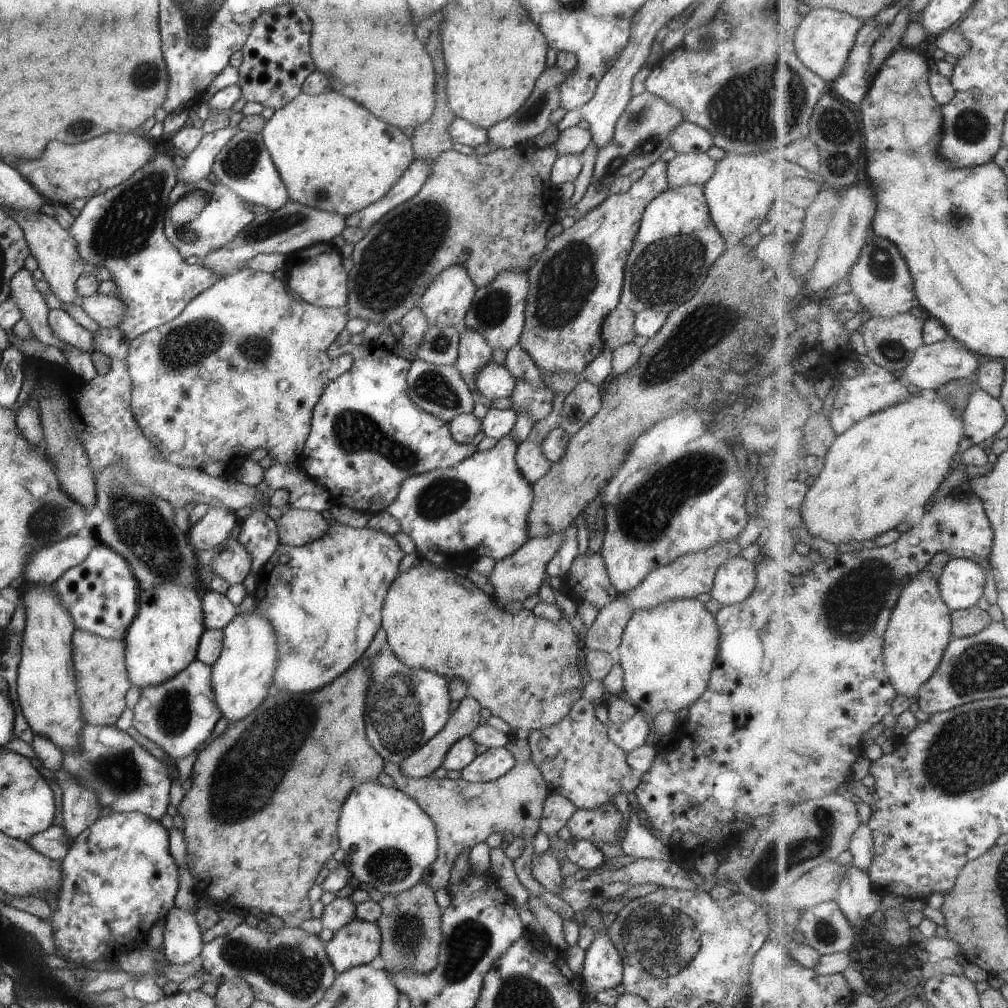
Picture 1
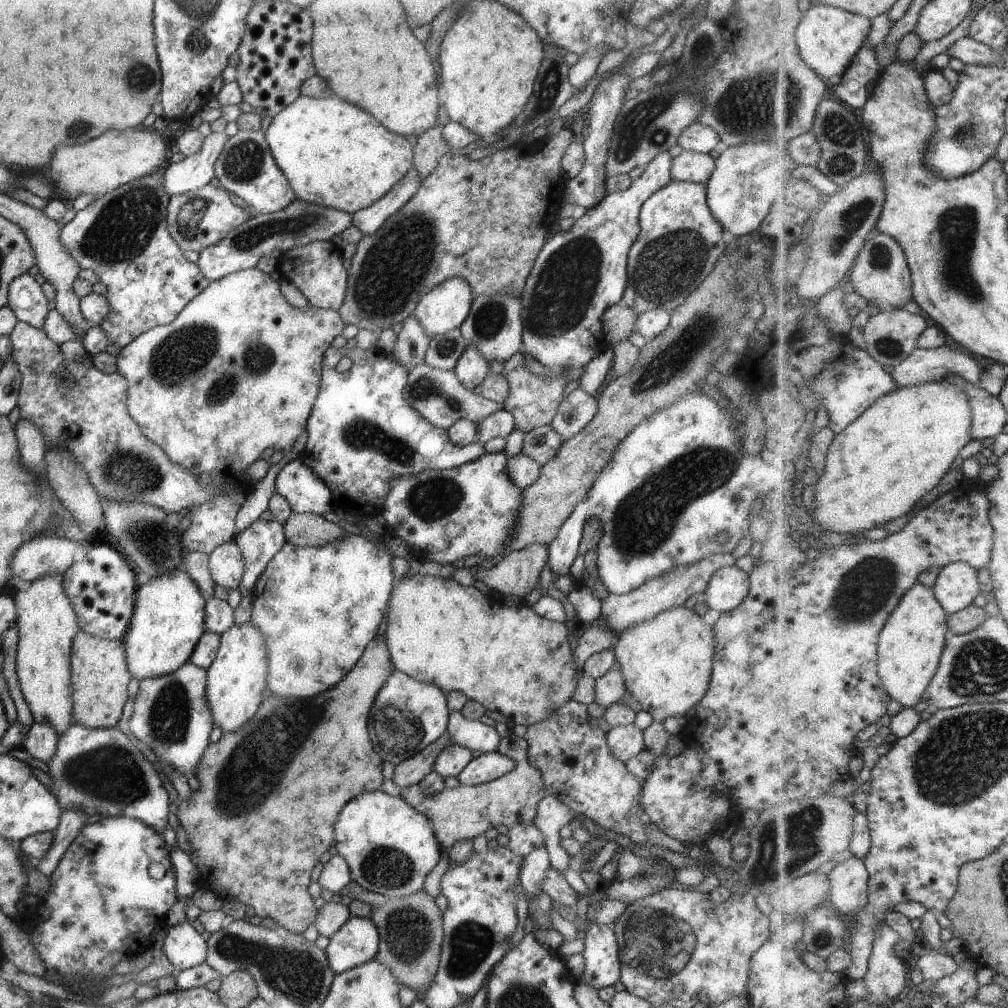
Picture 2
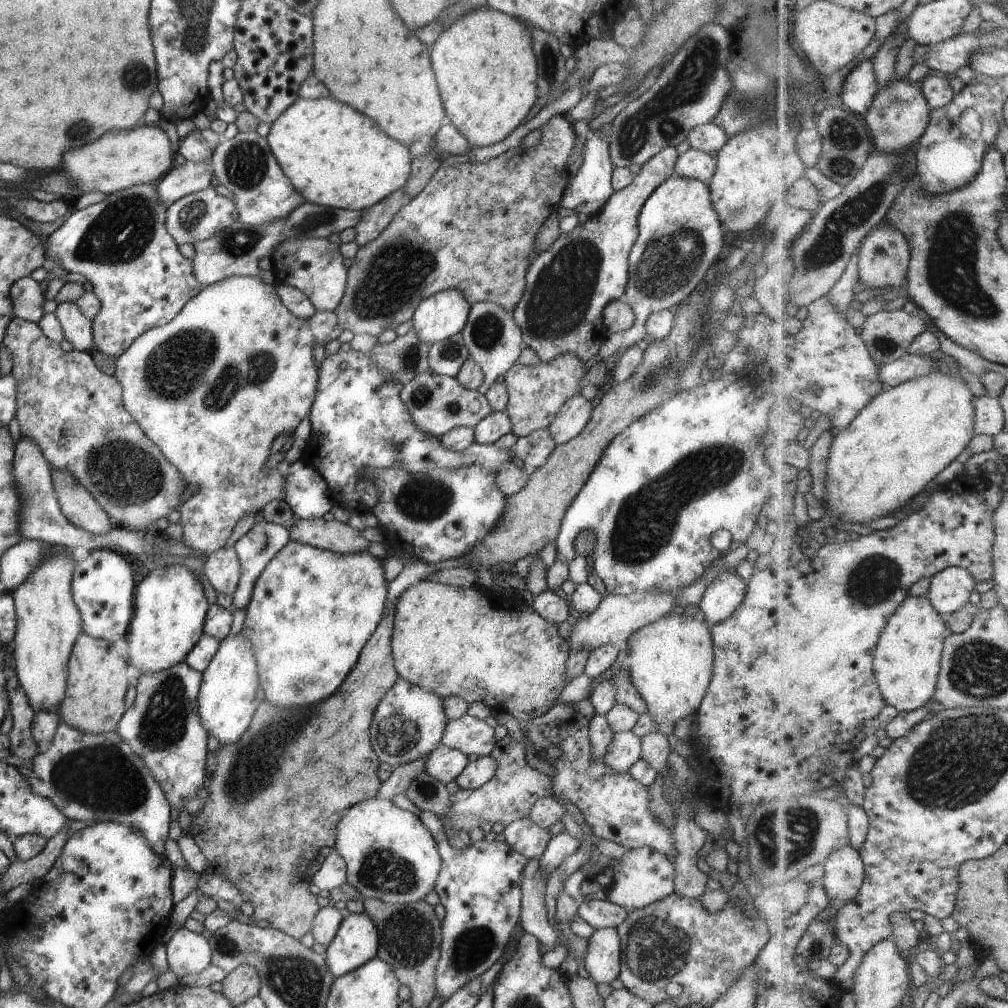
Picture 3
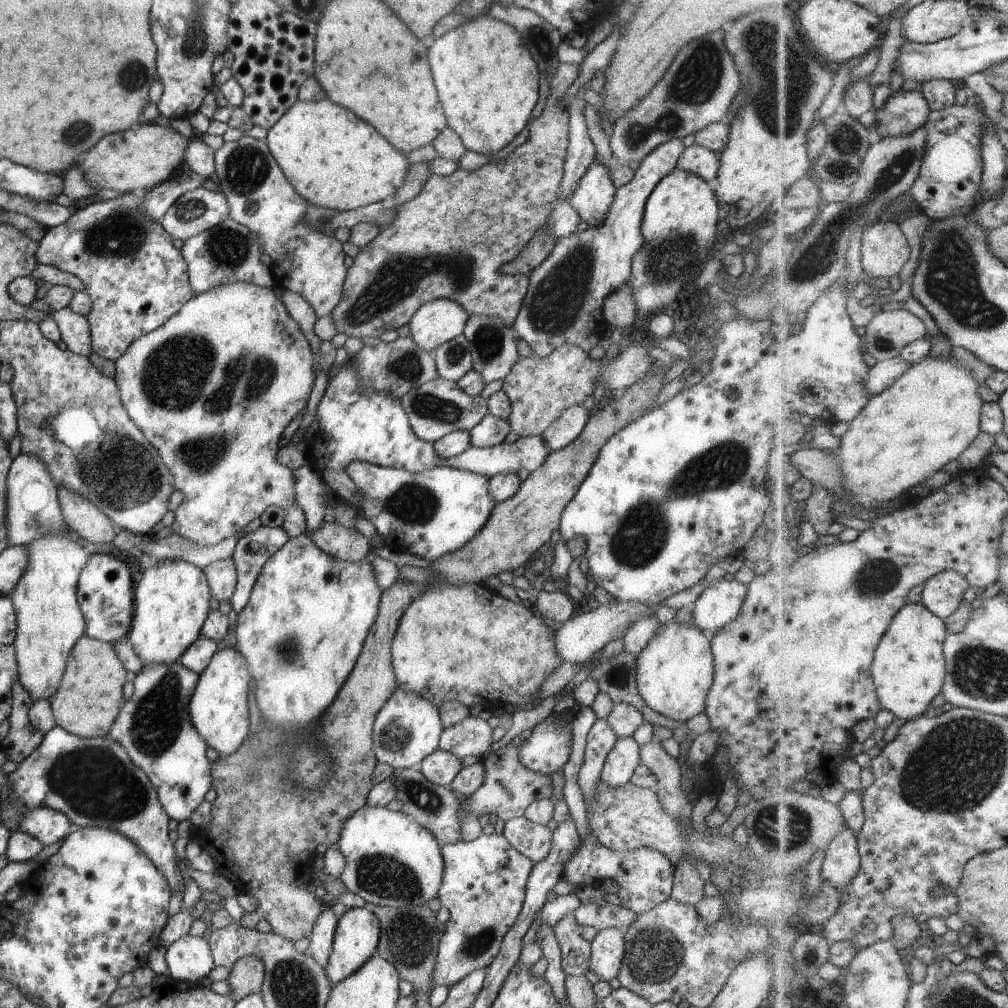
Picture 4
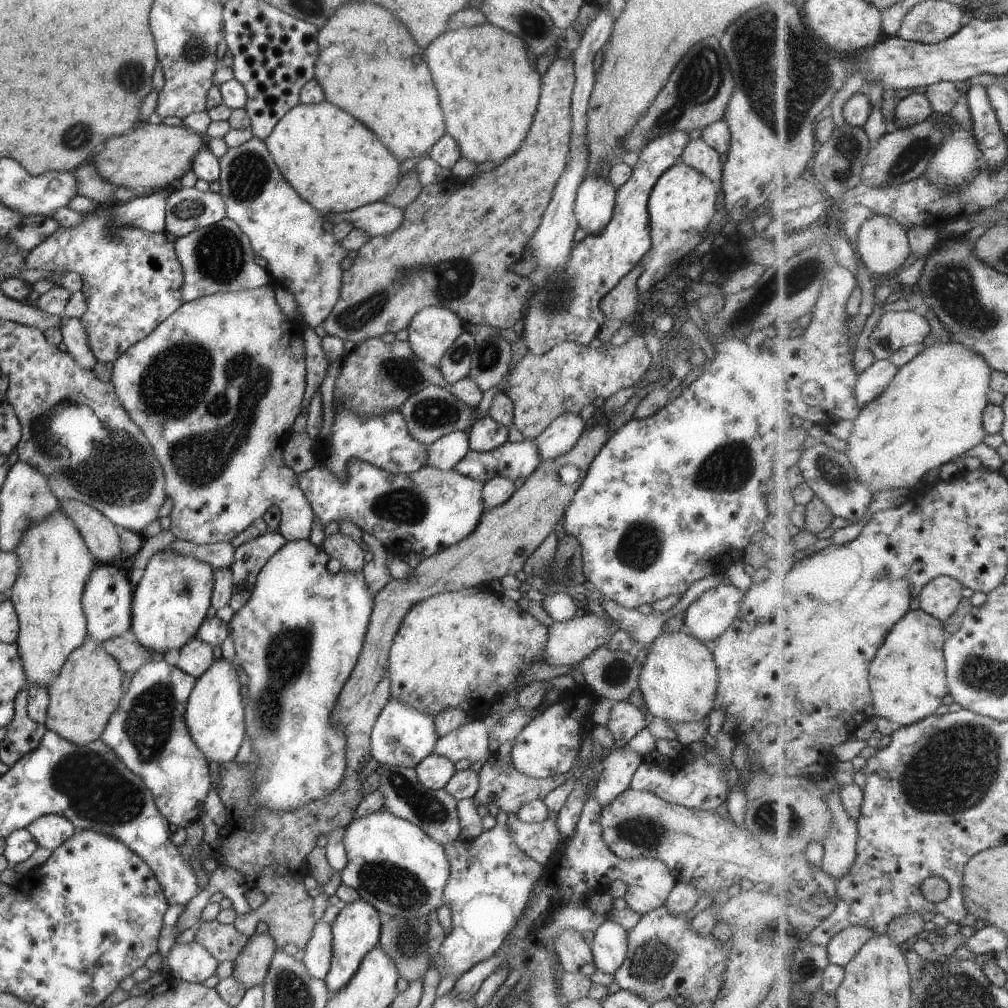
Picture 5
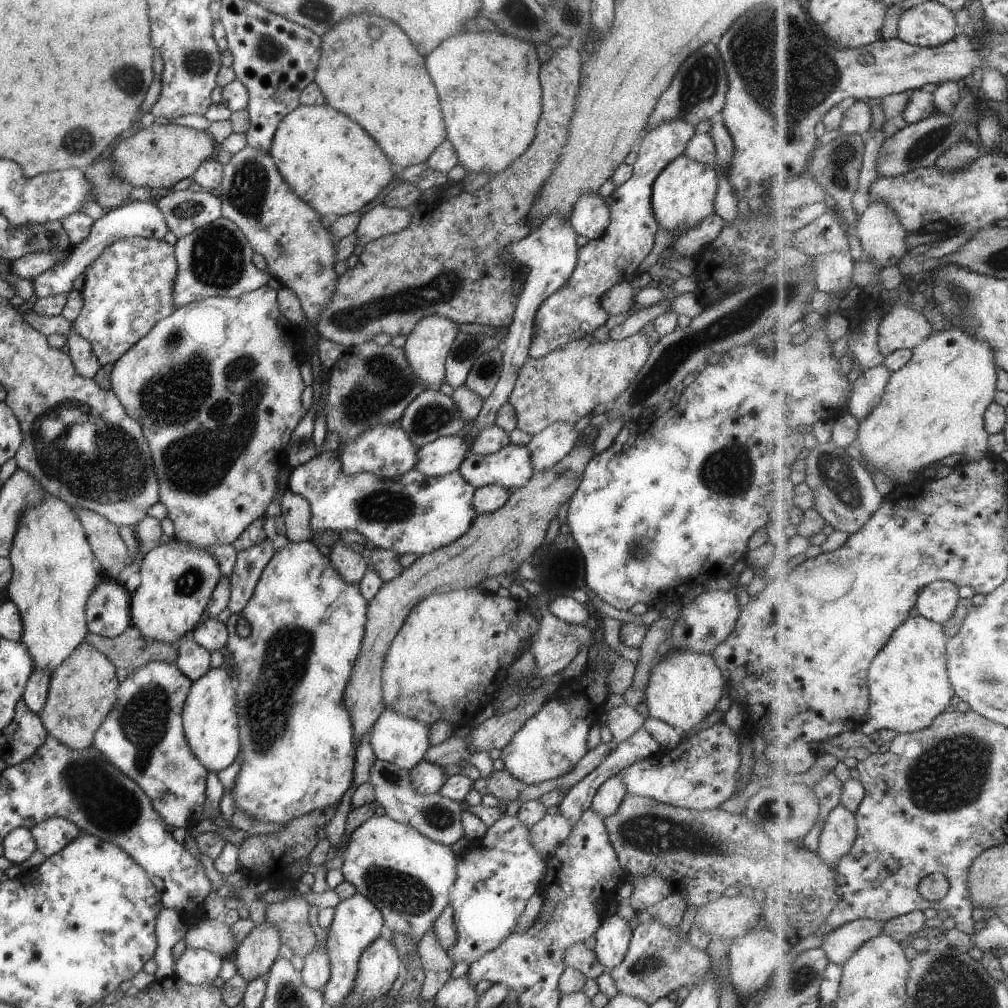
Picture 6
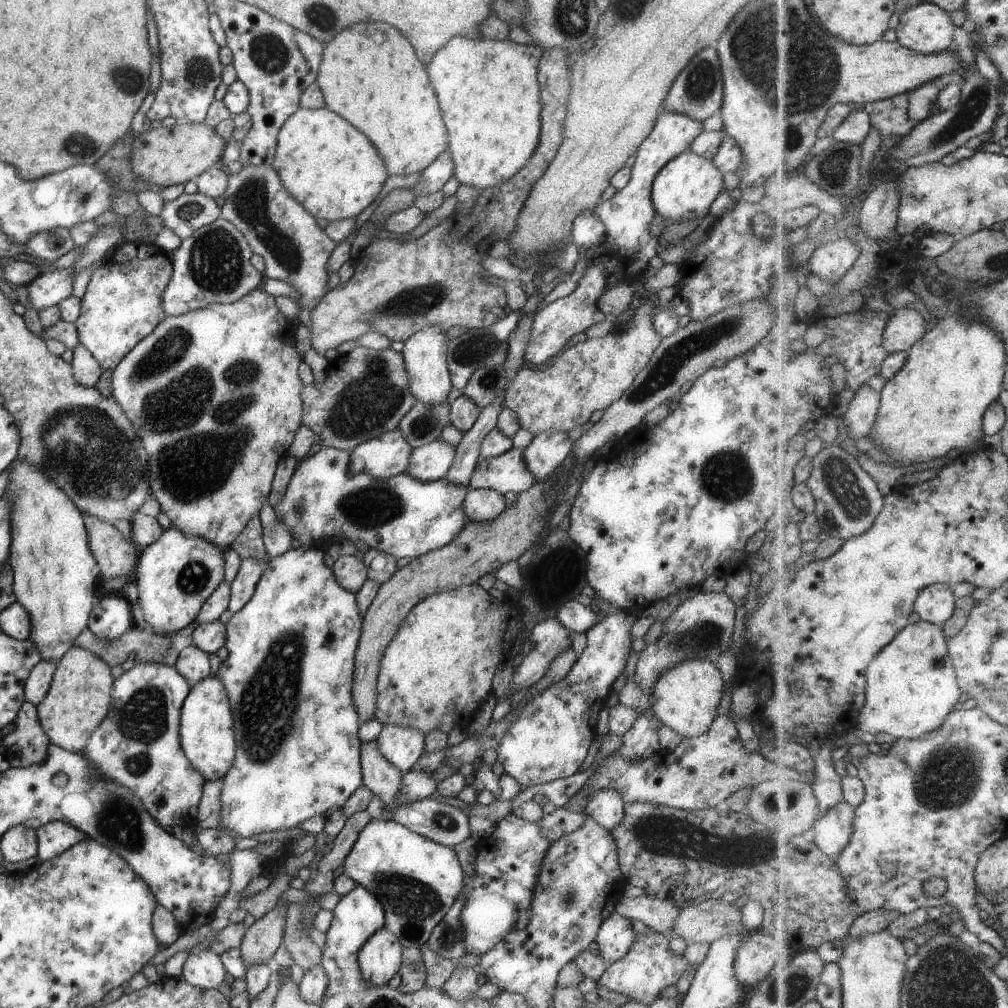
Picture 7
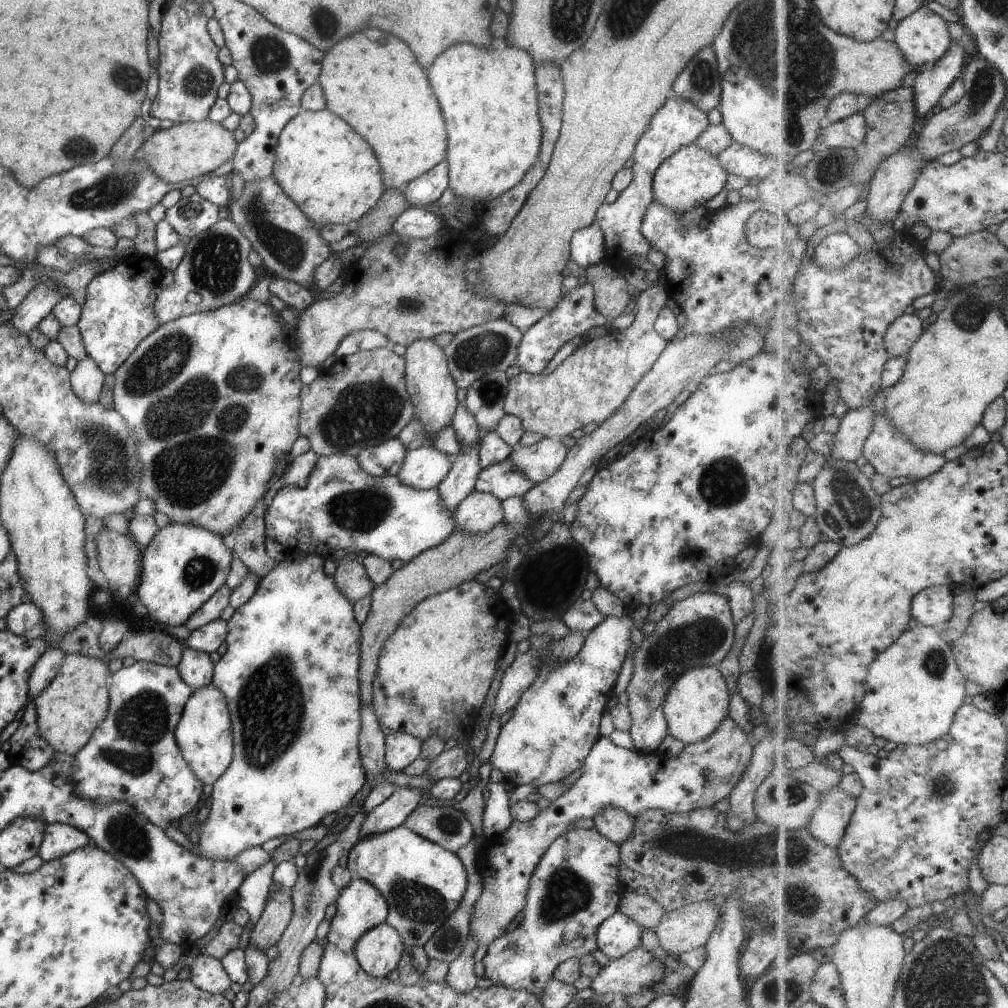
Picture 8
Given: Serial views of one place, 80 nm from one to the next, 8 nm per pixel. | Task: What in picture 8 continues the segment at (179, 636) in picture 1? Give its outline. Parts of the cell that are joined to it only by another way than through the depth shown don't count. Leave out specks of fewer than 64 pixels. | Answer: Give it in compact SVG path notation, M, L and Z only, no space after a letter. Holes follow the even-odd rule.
M169 523L159 529L149 541L143 554L140 555L139 584L136 584L135 595L145 606L146 614L155 620L157 628L163 625L181 626L223 583L227 583L228 570L232 552L223 544L223 538L208 530Z

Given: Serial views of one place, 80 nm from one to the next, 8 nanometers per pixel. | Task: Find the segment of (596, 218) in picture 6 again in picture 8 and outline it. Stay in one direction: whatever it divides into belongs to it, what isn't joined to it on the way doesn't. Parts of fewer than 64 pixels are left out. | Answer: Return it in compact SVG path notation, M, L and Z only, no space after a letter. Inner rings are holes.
M595 222L572 232L570 259L577 267L597 264L604 252L604 236Z

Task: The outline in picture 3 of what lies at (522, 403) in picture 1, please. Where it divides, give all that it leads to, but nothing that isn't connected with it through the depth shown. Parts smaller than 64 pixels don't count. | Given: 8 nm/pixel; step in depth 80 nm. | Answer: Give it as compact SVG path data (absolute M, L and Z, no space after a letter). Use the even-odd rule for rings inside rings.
M561 353L550 361L535 366L513 363L503 374L503 382L508 392L504 411L512 424L510 432L522 437L535 429L547 428L561 404L570 396L580 393L583 374L582 360L571 353Z

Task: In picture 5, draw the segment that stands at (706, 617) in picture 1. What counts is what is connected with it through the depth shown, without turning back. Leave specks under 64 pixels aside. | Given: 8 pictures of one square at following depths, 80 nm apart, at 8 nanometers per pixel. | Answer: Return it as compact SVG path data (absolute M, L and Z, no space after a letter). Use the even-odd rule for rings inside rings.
M680 629L661 632L647 649L638 674L638 690L645 708L654 718L671 722L699 720L712 709L716 694L717 667L707 643Z

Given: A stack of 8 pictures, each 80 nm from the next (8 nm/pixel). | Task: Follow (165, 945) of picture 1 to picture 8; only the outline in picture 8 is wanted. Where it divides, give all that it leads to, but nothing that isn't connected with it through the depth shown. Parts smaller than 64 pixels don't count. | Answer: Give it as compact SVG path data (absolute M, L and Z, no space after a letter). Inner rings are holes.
M197 955L188 966L189 980L193 986L211 994L228 989L231 982L221 963L209 955Z

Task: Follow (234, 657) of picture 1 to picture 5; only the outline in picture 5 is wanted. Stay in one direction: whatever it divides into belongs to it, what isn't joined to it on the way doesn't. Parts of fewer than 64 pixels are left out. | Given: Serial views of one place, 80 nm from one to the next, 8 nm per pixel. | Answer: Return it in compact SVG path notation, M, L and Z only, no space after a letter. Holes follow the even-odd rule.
M222 656L214 660L195 679L185 705L184 723L193 742L207 762L213 761L219 766L234 758L245 735L244 698L239 693L241 683L234 664Z

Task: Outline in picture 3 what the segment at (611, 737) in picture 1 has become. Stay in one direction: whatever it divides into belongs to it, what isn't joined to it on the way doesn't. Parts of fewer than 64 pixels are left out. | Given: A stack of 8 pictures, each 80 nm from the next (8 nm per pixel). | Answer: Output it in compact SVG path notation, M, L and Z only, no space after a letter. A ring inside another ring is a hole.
M614 732L604 754L604 763L612 771L625 772L640 757L640 738L631 732Z

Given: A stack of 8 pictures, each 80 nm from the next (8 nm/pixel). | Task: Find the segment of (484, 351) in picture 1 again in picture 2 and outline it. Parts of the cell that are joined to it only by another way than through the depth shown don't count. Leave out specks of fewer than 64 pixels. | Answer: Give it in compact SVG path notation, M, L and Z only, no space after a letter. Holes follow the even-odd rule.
M467 344L453 371L459 383L467 390L473 391L483 382L483 378L489 372L489 369L485 358L481 356L481 352L473 344Z

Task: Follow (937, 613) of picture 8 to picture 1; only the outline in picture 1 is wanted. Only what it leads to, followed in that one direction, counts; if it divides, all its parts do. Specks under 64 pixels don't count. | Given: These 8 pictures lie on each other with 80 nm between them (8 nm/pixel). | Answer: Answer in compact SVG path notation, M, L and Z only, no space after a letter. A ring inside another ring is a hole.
M951 558L939 578L943 601L952 612L977 607L985 596L985 578L979 562Z

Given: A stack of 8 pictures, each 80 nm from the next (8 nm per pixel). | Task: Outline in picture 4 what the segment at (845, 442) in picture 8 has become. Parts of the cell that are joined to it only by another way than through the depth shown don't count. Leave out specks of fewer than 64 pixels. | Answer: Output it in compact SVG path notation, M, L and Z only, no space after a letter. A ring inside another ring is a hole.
M901 356L890 361L878 361L875 366L870 368L866 380L870 398L890 389L896 383L896 380L899 380L901 375L904 375L912 366L913 364Z

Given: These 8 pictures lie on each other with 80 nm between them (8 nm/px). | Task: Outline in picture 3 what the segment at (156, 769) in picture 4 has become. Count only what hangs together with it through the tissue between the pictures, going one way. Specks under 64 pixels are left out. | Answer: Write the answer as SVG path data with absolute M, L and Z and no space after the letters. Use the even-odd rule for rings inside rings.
M181 662L154 673L138 676L136 693L130 708L124 711L116 724L115 732L140 756L153 778L159 783L170 808L183 810L183 802L195 797L195 792L205 784L205 757L208 734L196 711L202 673Z

